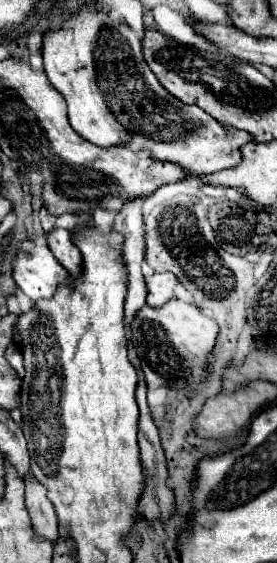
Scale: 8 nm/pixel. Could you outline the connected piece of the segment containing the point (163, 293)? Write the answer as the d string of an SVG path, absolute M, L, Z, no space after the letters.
M153 273L145 277L145 283L147 283L147 305L159 307L173 297L177 277L173 273Z

